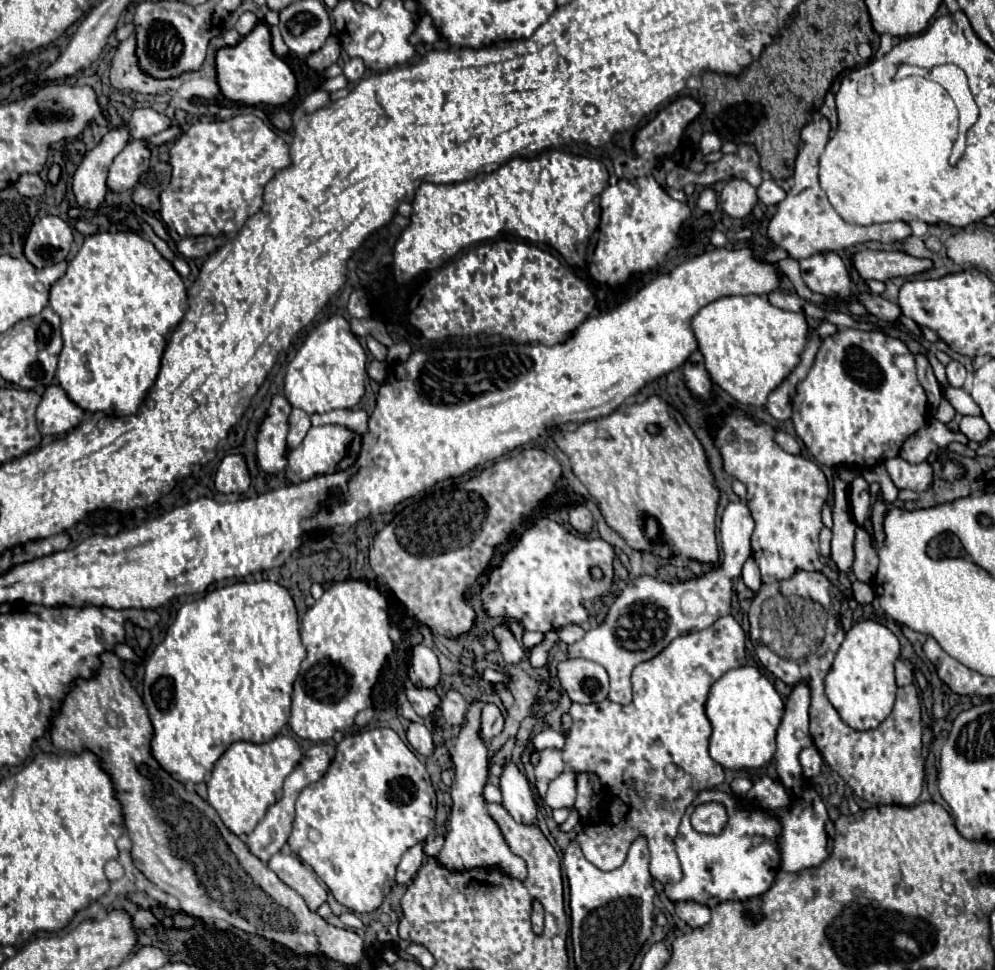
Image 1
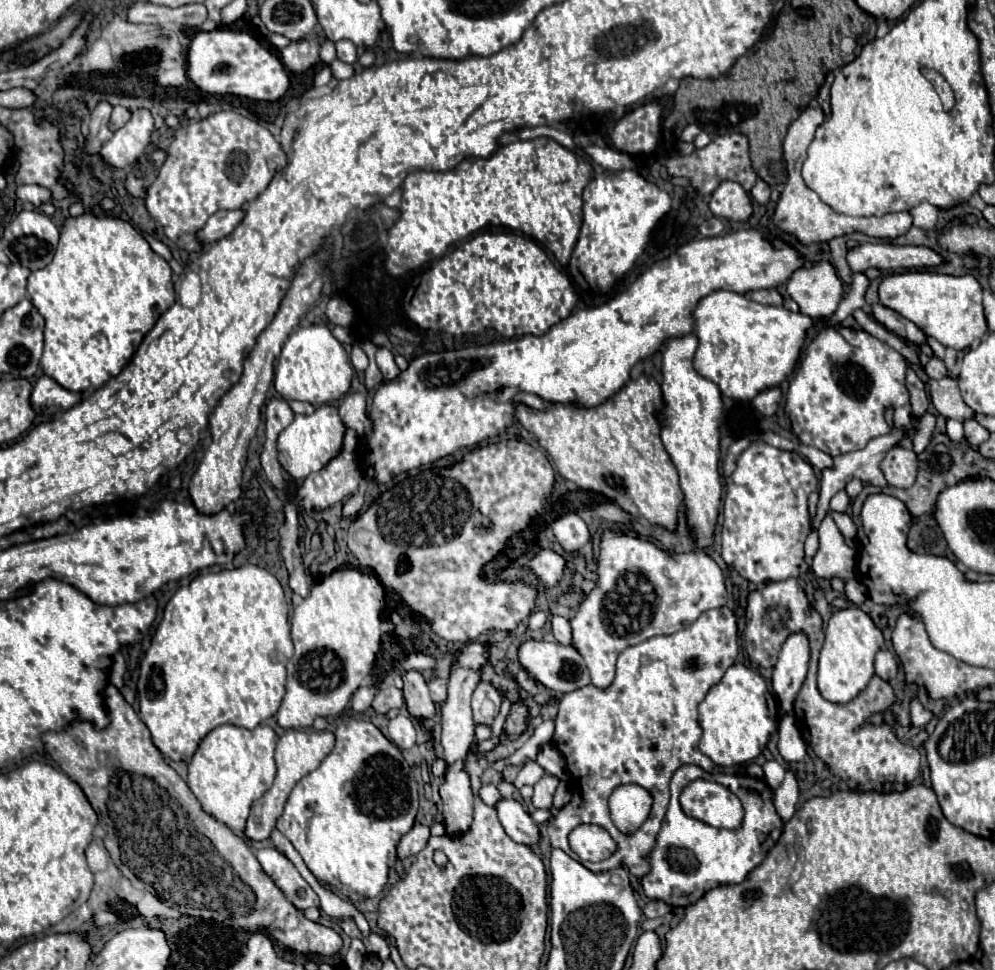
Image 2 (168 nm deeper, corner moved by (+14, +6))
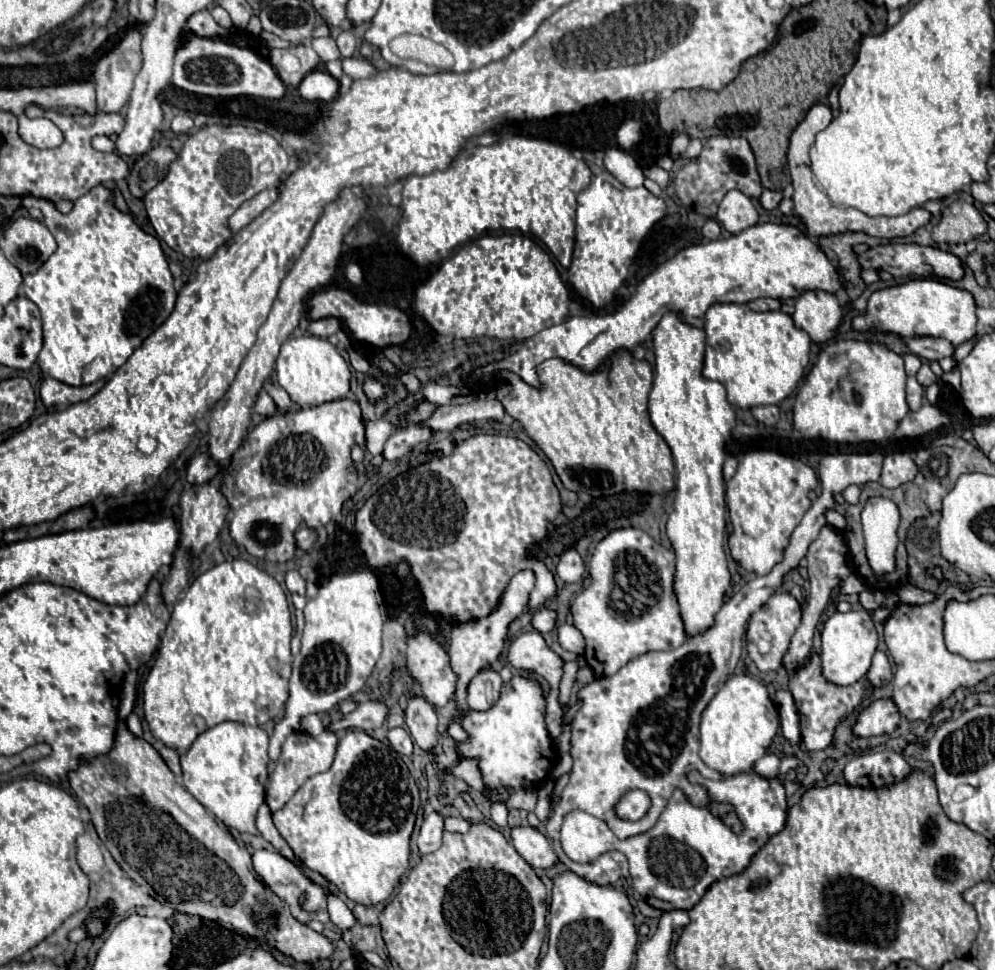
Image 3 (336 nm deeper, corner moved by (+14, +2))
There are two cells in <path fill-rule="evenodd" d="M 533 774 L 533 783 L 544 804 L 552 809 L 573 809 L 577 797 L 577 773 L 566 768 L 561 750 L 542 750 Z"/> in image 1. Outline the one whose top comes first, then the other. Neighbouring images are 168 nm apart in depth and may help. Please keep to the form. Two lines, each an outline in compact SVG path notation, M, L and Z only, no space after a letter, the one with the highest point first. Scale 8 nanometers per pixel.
M545 749L541 751L540 761L534 768L533 783L542 799L545 798L546 792L548 792L547 789L551 780L557 778L565 770L567 768L562 759L561 750Z
M571 769L563 771L551 780L547 790L544 804L552 809L573 809L577 797L577 773Z

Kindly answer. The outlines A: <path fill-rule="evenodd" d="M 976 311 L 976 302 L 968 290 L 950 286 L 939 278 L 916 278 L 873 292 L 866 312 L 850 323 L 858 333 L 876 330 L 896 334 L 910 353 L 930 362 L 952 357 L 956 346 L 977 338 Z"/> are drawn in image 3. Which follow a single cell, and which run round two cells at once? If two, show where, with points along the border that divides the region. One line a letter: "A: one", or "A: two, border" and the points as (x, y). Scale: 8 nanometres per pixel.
A: two, border (900, 337), (910, 337), (914, 334), (939, 336), (947, 339), (955, 346)

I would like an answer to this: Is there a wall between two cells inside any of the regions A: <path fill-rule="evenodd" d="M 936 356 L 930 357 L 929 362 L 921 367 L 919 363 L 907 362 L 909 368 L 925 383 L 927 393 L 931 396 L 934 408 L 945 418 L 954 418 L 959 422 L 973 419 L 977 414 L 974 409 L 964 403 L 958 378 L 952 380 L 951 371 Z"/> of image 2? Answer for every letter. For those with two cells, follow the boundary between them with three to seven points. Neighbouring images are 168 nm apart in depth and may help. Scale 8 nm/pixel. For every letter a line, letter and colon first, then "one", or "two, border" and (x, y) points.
A: two, border (923, 367), (935, 379), (940, 379), (946, 374), (949, 375)

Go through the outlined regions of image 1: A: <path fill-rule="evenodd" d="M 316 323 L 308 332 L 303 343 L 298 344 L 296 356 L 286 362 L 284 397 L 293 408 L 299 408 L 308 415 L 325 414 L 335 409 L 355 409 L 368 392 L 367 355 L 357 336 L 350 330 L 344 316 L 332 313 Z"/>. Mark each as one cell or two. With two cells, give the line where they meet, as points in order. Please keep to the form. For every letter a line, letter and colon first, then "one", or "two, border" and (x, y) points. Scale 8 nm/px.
A: one

